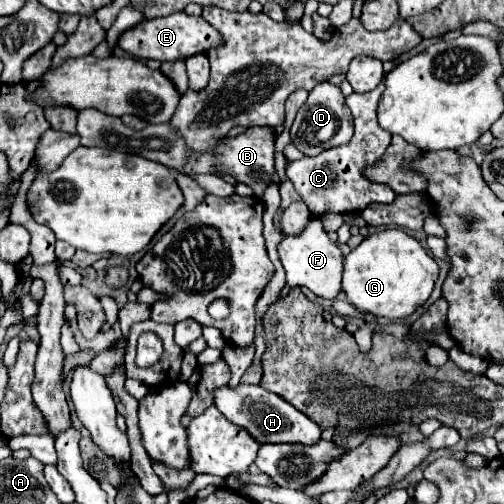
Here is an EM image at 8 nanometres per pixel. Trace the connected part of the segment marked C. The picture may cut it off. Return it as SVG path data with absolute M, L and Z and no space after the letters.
M380 83L368 93L352 93L350 97L346 97L346 105L350 107L354 117L354 137L348 145L332 147L316 157L302 157L300 161L288 163L286 175L294 183L296 193L302 197L314 217L324 217L328 213L360 213L370 203L390 203L396 197L396 193L388 185L370 181L366 177L366 169L372 167L384 155L392 141L392 135L384 131L376 121L376 107L382 91L384 83Z

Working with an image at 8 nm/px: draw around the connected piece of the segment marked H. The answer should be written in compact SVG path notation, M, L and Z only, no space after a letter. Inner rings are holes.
M240 383L236 389L228 389L224 385L216 391L214 403L230 421L236 421L236 425L248 429L248 433L252 433L252 437L256 437L256 441L260 441L260 443L314 445L320 441L320 435L322 435L322 429L314 421L310 421L302 411L292 407L280 395L274 395L266 389L258 389L258 385L242 385Z

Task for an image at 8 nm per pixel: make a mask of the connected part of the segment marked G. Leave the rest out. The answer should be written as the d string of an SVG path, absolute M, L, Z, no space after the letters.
M386 229L368 235L356 249L344 257L342 291L348 303L364 313L386 319L402 319L412 315L426 303L438 277L436 261L424 247L402 229Z

